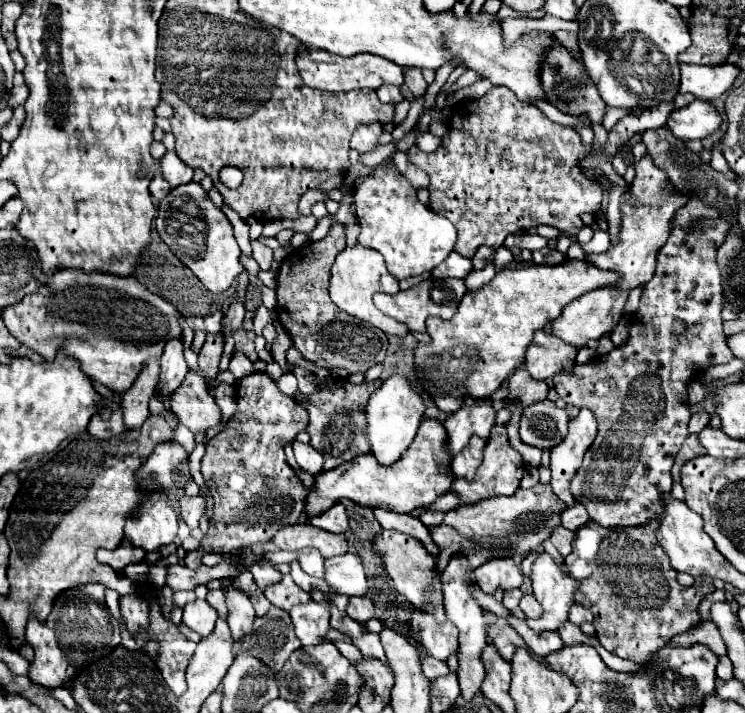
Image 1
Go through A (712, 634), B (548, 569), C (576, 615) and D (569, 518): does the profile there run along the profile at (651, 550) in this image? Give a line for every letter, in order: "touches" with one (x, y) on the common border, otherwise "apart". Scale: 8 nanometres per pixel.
A: touches (684, 633)
B: touches (573, 579)
C: touches (587, 609)
D: touches (582, 527)

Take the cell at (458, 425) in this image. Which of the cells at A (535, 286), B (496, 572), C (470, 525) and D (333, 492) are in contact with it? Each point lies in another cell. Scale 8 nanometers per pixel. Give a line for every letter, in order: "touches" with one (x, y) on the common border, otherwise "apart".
A: touches (457, 410)
B: apart
C: apart
D: touches (446, 440)

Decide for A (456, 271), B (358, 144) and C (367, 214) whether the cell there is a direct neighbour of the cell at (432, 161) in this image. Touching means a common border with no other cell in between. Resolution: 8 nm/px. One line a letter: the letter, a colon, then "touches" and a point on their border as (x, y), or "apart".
A: touches (463, 254)
B: apart
C: touches (449, 221)

